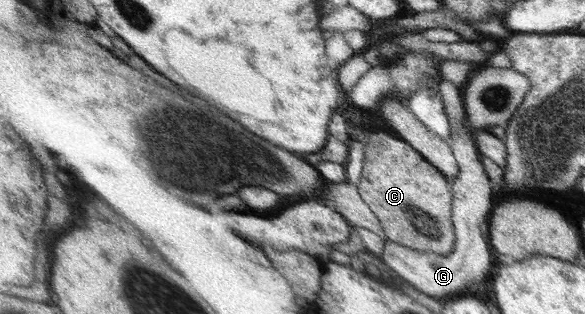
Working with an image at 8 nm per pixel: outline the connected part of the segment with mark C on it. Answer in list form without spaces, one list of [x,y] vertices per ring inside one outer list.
[[[368,133],[365,163],[357,187],[382,223],[387,241],[420,252],[449,255],[455,247],[454,193],[450,179],[411,144],[390,134]]]

